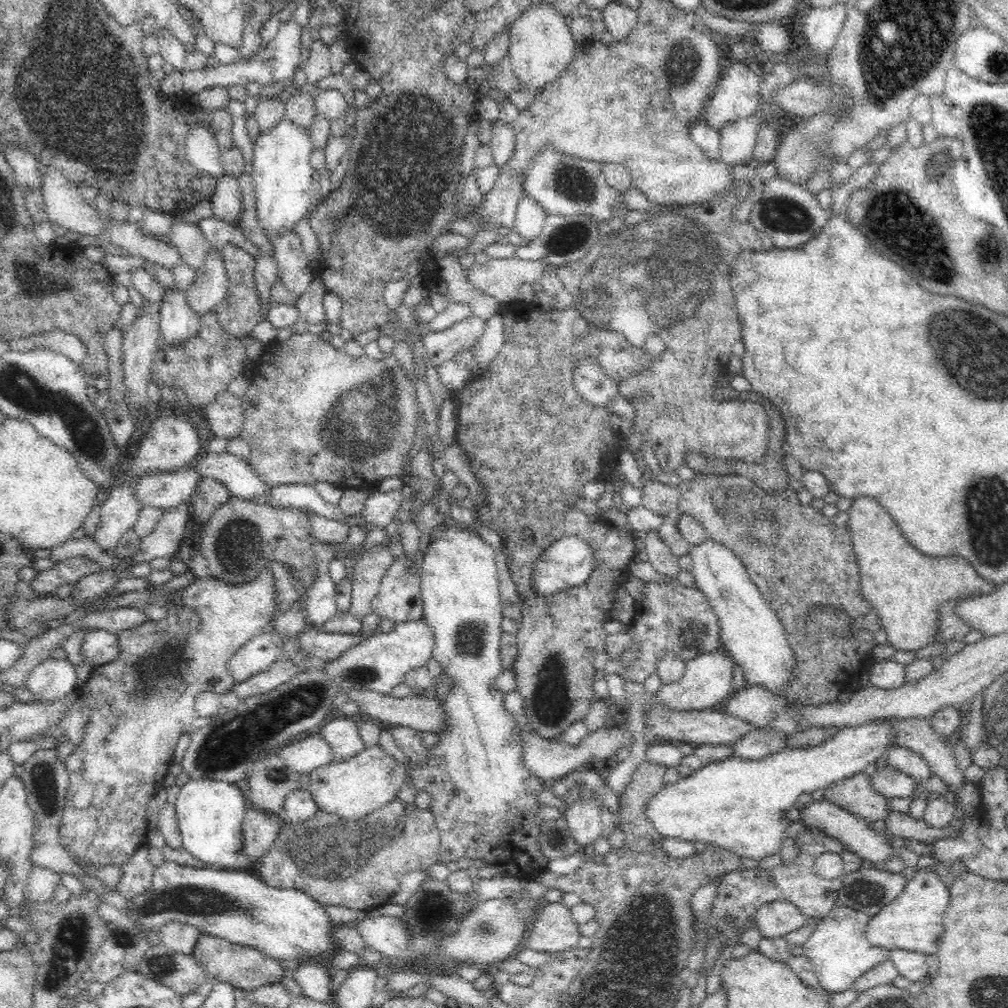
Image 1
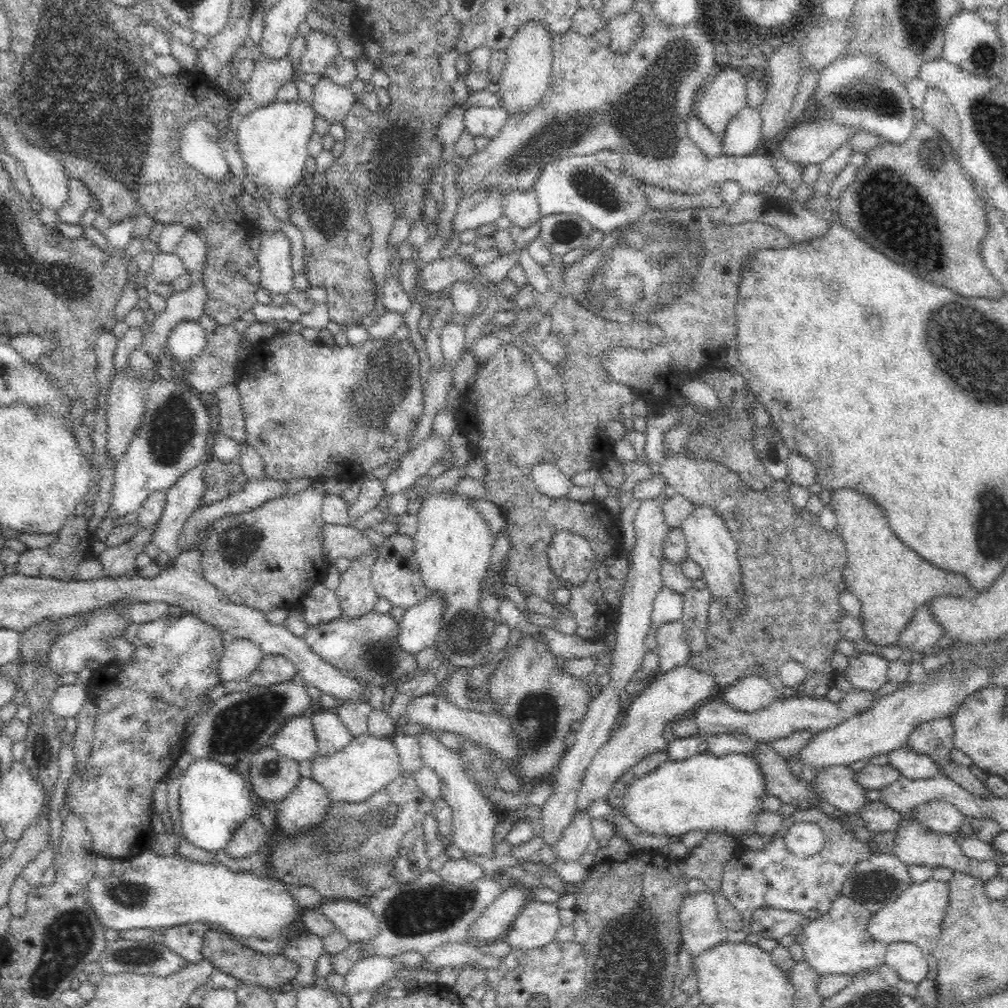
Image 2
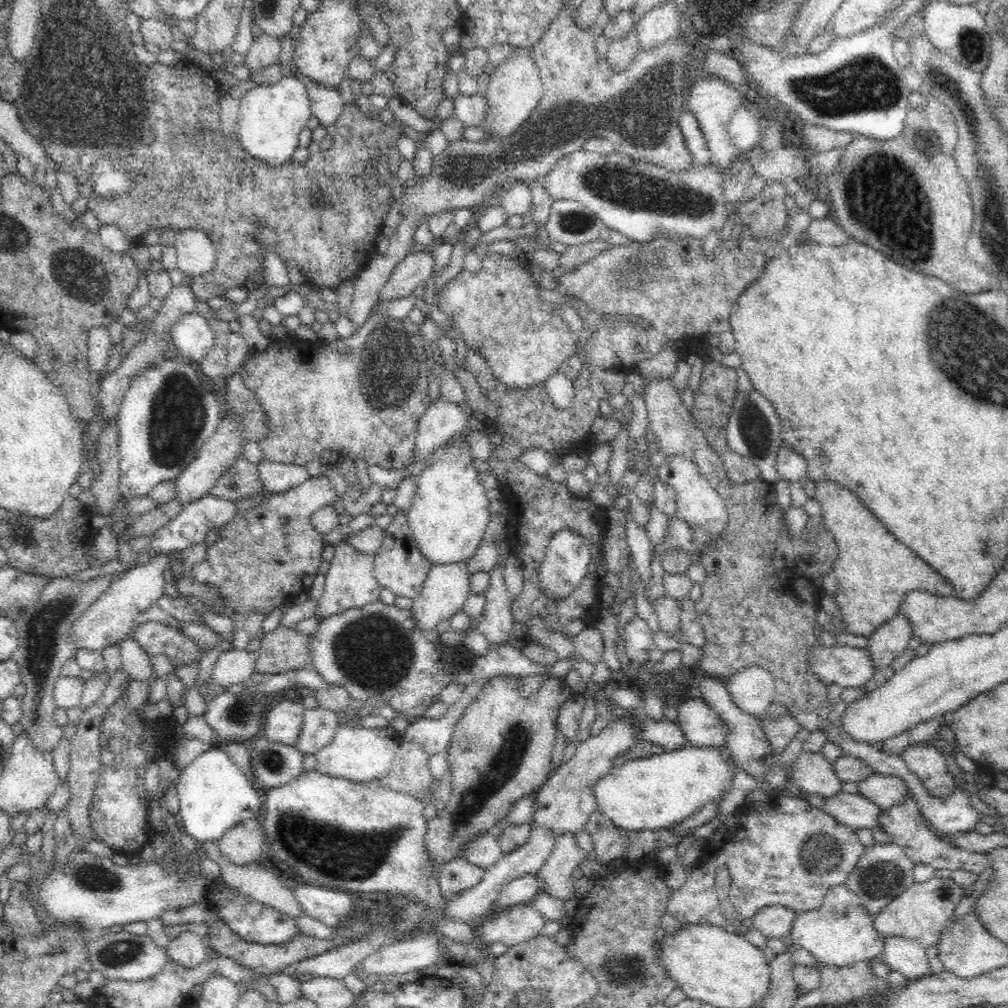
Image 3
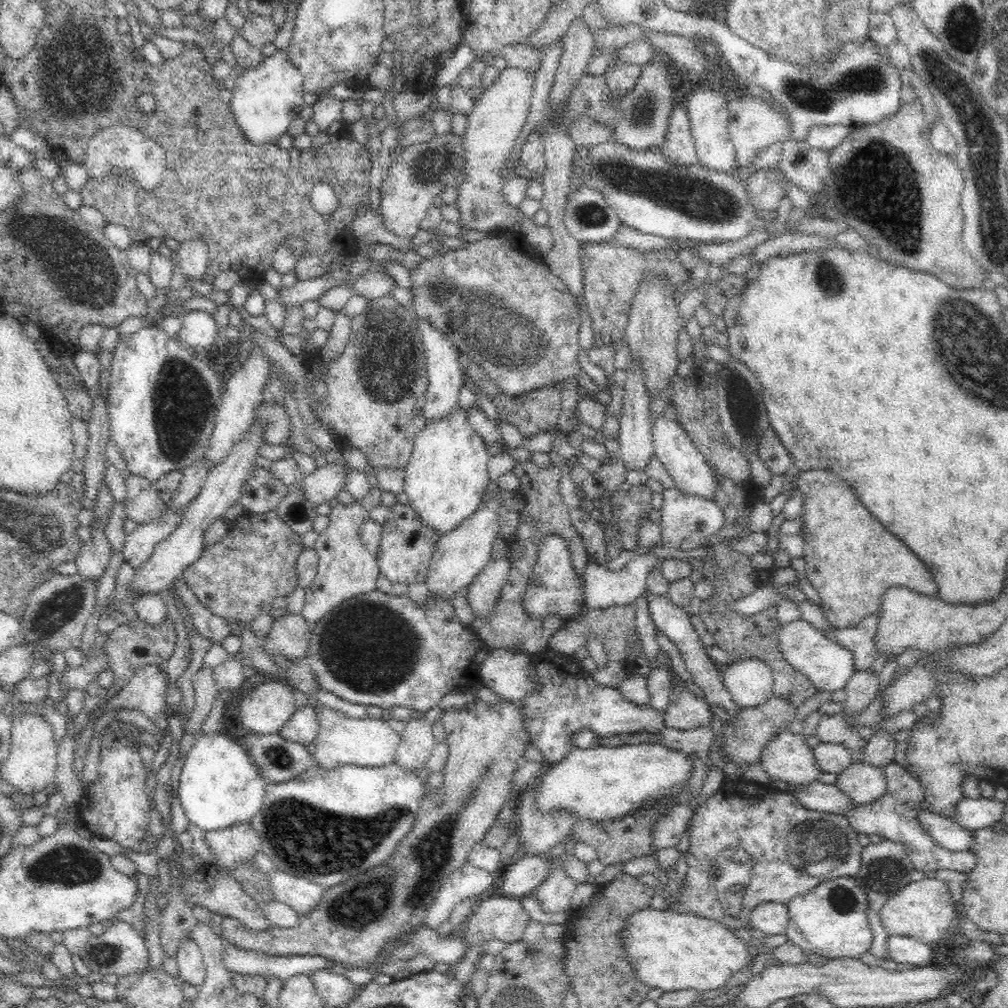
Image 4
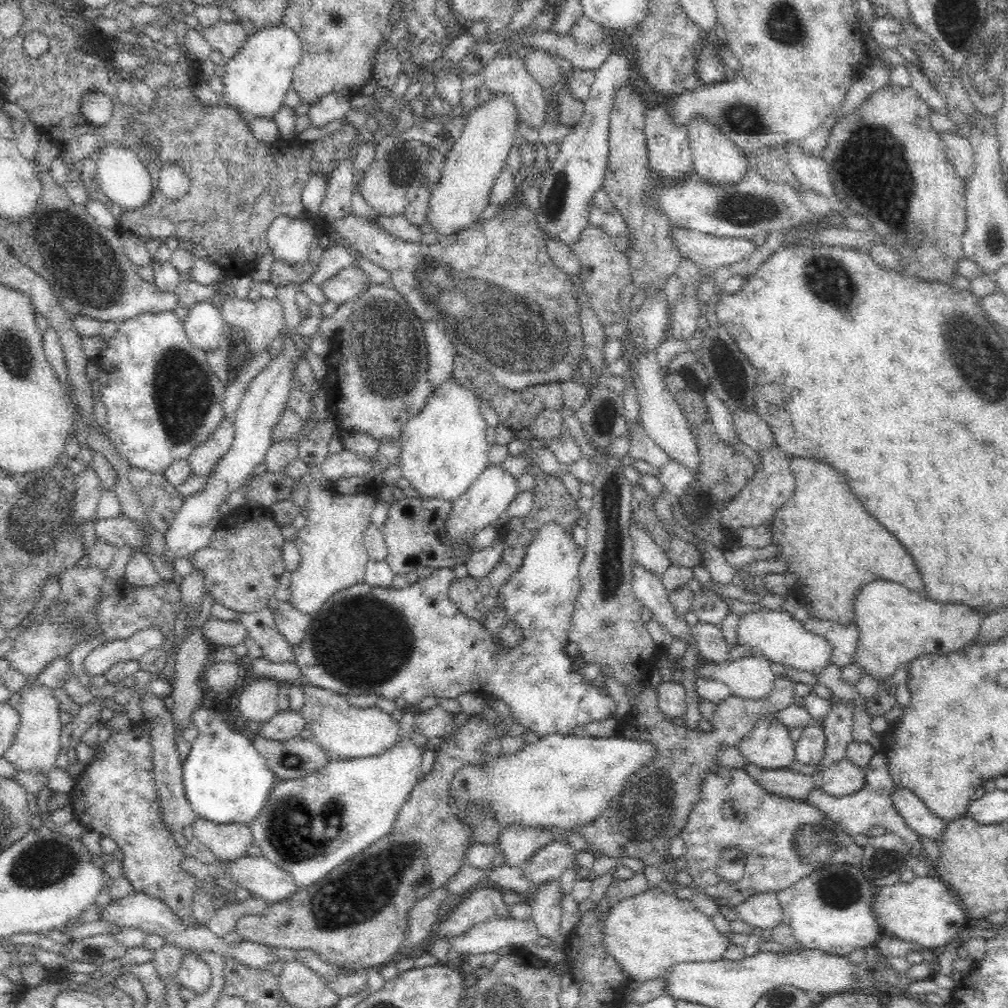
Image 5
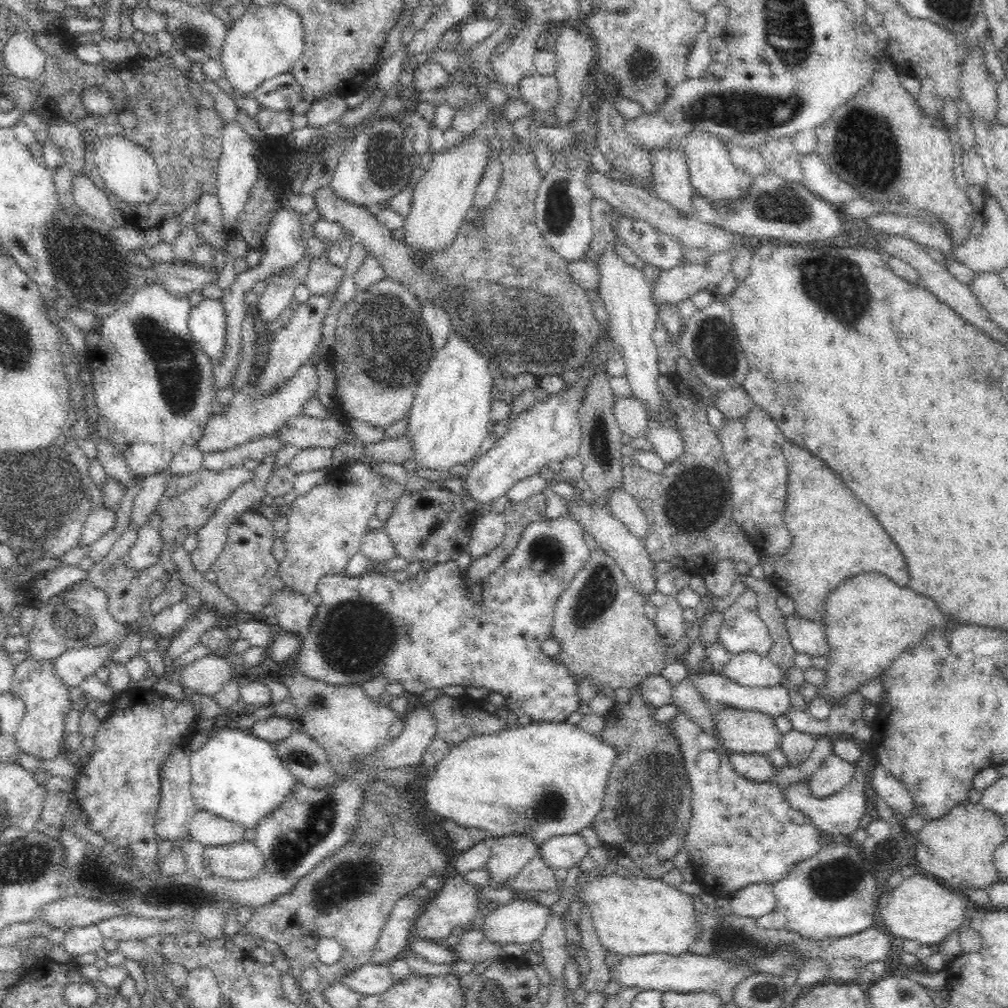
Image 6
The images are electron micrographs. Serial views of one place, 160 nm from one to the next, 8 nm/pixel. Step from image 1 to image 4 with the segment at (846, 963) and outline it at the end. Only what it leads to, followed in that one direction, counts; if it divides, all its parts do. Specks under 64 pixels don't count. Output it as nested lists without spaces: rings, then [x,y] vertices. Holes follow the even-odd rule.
[[[838,877],[787,902],[789,923],[786,936],[805,954],[814,953],[824,959],[859,959],[871,949],[873,932],[867,917],[868,901],[852,877]]]

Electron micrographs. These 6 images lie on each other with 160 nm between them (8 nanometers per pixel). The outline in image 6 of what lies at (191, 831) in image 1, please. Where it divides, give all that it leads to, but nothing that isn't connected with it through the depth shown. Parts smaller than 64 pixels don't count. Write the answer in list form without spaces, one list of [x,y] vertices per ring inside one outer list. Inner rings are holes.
[[[218,728],[190,756],[191,796],[195,808],[224,820],[254,828],[262,818],[277,810],[297,778],[274,753],[272,743],[260,740],[248,729]]]

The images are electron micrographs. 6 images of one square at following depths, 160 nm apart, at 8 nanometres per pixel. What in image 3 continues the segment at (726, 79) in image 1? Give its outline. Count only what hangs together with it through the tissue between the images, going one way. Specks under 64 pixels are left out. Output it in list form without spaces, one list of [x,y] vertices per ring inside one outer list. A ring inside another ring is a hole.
[[[708,76],[706,80],[696,83],[691,88],[690,94],[686,96],[686,110],[698,121],[698,125],[706,137],[708,148],[713,154],[712,166],[721,170],[729,168],[734,160],[741,156],[739,150],[732,145],[732,141],[729,139],[728,128],[735,112],[742,106],[739,93],[721,77]]]

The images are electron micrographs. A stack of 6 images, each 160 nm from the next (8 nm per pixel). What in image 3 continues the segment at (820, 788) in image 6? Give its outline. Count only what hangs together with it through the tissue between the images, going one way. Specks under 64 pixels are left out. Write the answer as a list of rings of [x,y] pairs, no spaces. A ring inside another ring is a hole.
[[[872,775],[858,783],[863,798],[870,800],[876,807],[887,811],[906,802],[912,794],[903,778],[897,776]]]

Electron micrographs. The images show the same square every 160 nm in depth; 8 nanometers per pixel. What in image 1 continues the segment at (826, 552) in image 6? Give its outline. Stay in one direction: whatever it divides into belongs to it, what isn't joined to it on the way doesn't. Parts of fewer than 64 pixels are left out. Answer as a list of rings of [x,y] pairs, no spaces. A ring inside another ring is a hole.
[[[863,496],[853,499],[849,514],[850,522],[848,522],[847,528],[848,531],[850,531],[850,535],[852,535],[854,553],[856,553],[856,557],[858,557],[858,563],[860,563],[859,571],[860,577],[862,577],[862,593],[864,593],[864,597],[870,601],[870,604],[879,614],[884,632],[886,632],[888,644],[896,648],[898,651],[919,651],[924,647],[932,645],[932,643],[935,641],[940,642],[941,638],[939,638],[939,610],[941,606],[944,606],[944,604],[958,599],[959,597],[965,596],[969,593],[974,594],[974,596],[982,596],[983,594],[996,592],[996,590],[1000,588],[1000,586],[994,585],[993,583],[982,579],[982,577],[978,575],[978,571],[976,571],[968,562],[966,562],[966,560],[962,559],[961,557],[932,557],[918,551],[916,548],[914,548],[914,546],[912,546],[912,544],[910,544],[910,542],[906,541],[906,536],[902,535],[902,532],[900,529],[898,529],[898,525],[896,525],[894,518],[890,517],[890,514],[885,512],[880,504],[878,504],[878,501],[874,500],[873,498]]]

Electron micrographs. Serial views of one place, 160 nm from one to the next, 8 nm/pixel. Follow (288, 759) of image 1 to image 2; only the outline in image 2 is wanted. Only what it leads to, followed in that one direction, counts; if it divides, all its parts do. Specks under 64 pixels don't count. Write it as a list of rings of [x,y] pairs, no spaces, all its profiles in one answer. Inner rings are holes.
[[[306,715],[288,719],[273,736],[272,748],[280,756],[294,760],[298,764],[320,756],[312,721]]]

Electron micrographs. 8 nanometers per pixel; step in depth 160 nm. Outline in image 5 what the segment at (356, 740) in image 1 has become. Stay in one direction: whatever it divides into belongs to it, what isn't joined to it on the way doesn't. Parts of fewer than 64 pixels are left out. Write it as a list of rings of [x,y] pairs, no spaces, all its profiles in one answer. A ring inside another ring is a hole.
[[[289,709],[280,711],[272,720],[264,723],[258,733],[264,738],[278,741],[287,741],[300,737],[302,731],[308,728],[306,719],[302,716],[301,710]]]

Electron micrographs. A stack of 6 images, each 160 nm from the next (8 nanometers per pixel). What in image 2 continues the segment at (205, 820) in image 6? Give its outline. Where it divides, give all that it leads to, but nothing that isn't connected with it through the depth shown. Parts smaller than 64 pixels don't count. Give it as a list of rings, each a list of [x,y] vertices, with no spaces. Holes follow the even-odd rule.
[[[250,816],[236,830],[224,851],[232,858],[248,859],[258,853],[267,841],[268,831],[262,821]]]

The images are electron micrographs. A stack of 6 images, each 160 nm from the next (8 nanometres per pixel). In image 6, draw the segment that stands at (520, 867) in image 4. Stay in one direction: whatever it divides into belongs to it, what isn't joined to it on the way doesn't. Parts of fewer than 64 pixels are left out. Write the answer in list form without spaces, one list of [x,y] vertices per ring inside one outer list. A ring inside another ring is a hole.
[[[579,833],[566,836],[553,836],[539,845],[538,853],[546,867],[555,870],[566,870],[576,867],[588,854],[588,845]]]

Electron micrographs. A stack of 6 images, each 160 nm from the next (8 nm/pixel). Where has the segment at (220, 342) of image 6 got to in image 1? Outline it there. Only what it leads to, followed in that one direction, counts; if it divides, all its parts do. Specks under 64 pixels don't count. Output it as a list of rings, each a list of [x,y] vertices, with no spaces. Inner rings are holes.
[[[178,287],[160,291],[159,322],[164,344],[180,344],[198,335],[201,317],[188,304],[187,292]]]

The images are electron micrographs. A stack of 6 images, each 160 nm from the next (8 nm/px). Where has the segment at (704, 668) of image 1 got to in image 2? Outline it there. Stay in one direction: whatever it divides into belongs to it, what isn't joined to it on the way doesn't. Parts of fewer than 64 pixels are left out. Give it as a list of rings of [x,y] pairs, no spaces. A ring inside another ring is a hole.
[[[689,665],[650,679],[643,691],[627,702],[620,723],[587,768],[578,793],[576,813],[587,811],[593,801],[606,799],[624,772],[629,771],[650,753],[666,752],[667,743],[662,738],[665,726],[680,720],[686,714],[694,713],[701,704],[716,697],[717,689],[718,684],[712,673],[698,671]]]

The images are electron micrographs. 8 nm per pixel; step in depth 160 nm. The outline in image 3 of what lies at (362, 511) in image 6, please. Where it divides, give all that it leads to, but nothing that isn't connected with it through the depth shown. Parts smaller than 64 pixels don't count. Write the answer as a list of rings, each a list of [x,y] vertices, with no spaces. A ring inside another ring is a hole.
[[[334,544],[336,556],[332,560],[331,568],[326,574],[326,587],[324,595],[318,601],[320,605],[320,620],[332,615],[342,614],[348,610],[358,610],[379,601],[380,586],[373,576],[374,555],[360,554],[354,551],[348,544]]]

